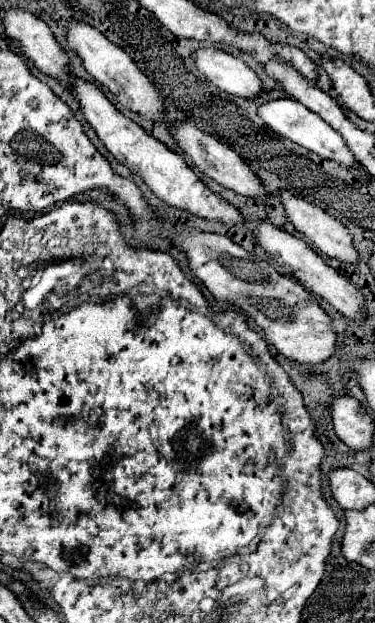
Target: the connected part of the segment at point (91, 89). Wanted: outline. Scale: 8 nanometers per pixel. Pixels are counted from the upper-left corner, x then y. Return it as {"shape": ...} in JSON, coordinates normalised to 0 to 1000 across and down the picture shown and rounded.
{"shape":[[[197,125],[197,141],[192,151],[208,157],[213,173],[229,186],[229,193],[240,196],[240,202],[256,209],[261,222],[272,225],[272,231],[304,247],[304,254],[341,266],[341,270],[363,270],[363,279],[400,299],[400,305],[437,321],[448,331],[491,337],[512,347],[528,350],[549,350],[549,353],[576,353],[592,360],[645,360],[645,343],[635,334],[624,334],[619,327],[608,327],[592,315],[581,315],[576,308],[565,308],[517,276],[512,270],[496,263],[496,257],[459,244],[453,238],[443,238],[427,225],[416,225],[411,218],[389,215],[384,205],[373,205],[357,193],[336,189],[331,183],[320,183],[304,167],[240,132],[219,128],[219,125]]]}

